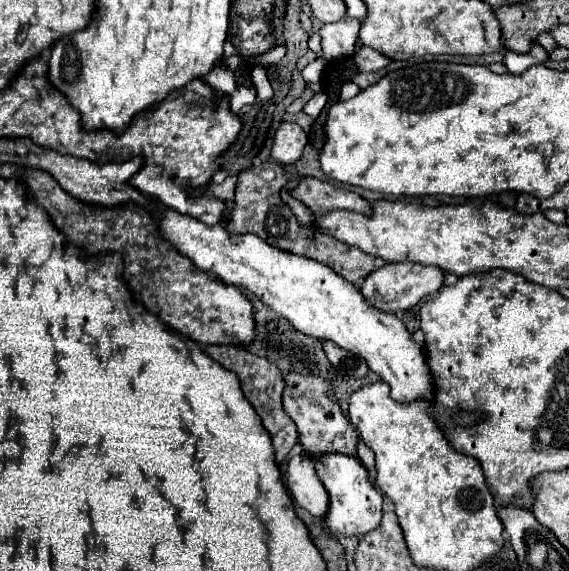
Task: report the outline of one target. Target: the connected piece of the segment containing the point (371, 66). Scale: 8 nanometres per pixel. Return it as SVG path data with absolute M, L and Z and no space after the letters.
M364 46L362 50L358 50L356 56L354 56L354 60L356 60L360 72L376 72L380 68L386 68L388 62L390 62L384 54L374 52L374 48L368 48L368 46Z

